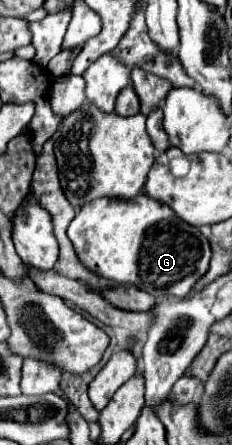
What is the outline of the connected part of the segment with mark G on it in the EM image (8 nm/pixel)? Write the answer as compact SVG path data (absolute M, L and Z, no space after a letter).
M145 192L137 194L131 200L99 198L93 200L91 204L83 204L83 208L79 208L77 216L71 220L67 236L73 242L79 260L89 270L97 272L103 278L115 280L119 284L135 284L143 292L155 298L163 298L163 296L185 298L193 290L195 282L207 272L211 258L211 244L199 232L199 228L189 226L187 222L177 218L167 204L153 200Z

